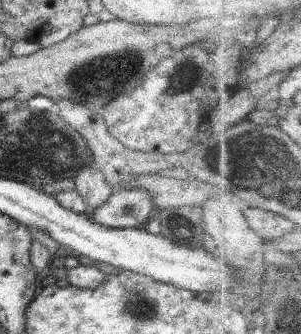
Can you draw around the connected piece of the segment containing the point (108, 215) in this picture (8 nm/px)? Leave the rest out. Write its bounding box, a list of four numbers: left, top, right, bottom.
[91,189,152,228]

